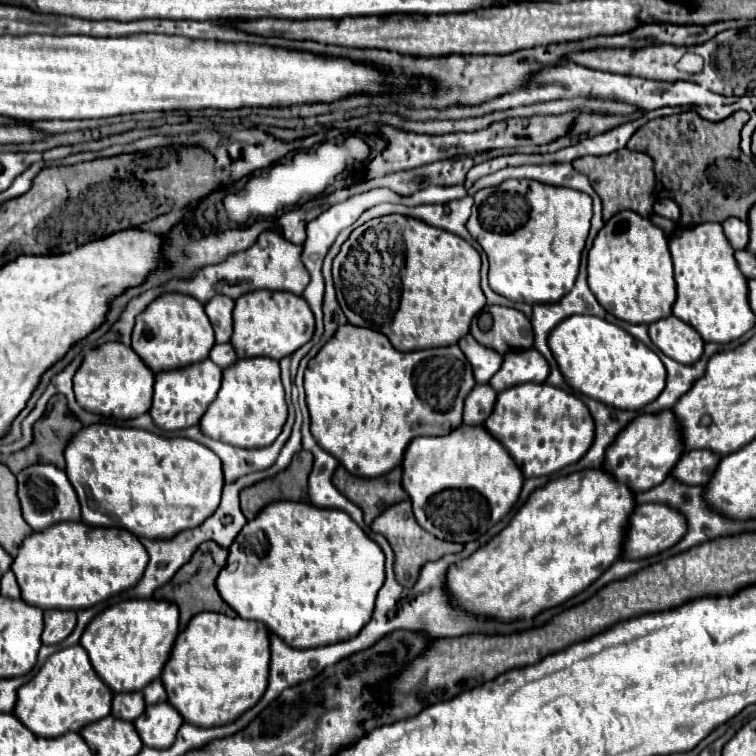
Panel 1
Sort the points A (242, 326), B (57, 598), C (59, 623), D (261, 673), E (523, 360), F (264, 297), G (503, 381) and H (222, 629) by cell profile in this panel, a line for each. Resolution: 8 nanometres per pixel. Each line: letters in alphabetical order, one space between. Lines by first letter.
A F
B
C
D H
E G

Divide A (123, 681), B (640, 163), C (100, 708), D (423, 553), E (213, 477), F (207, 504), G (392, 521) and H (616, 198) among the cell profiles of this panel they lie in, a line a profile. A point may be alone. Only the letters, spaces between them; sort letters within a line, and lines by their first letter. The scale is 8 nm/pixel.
A
B H
C
D G
E F

